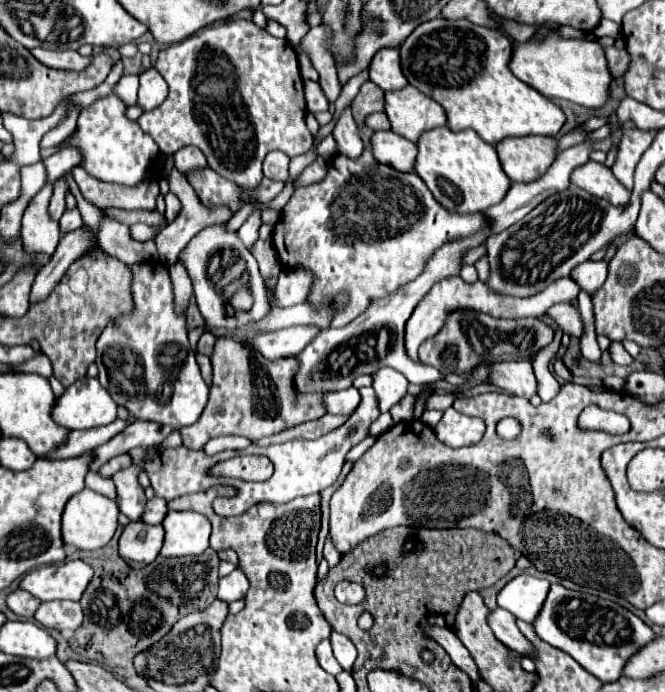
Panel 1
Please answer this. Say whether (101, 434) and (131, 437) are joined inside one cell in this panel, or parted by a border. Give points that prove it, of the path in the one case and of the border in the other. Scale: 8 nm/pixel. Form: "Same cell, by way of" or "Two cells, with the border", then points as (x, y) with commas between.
Two cells, with the border (91, 452), (108, 442), (108, 440), (111, 440), (116, 434), (123, 432), (130, 424), (134, 424), (137, 420)

